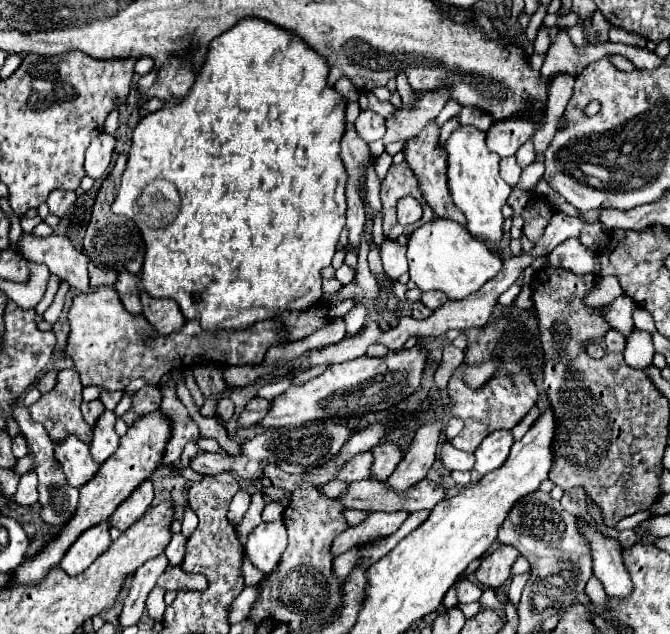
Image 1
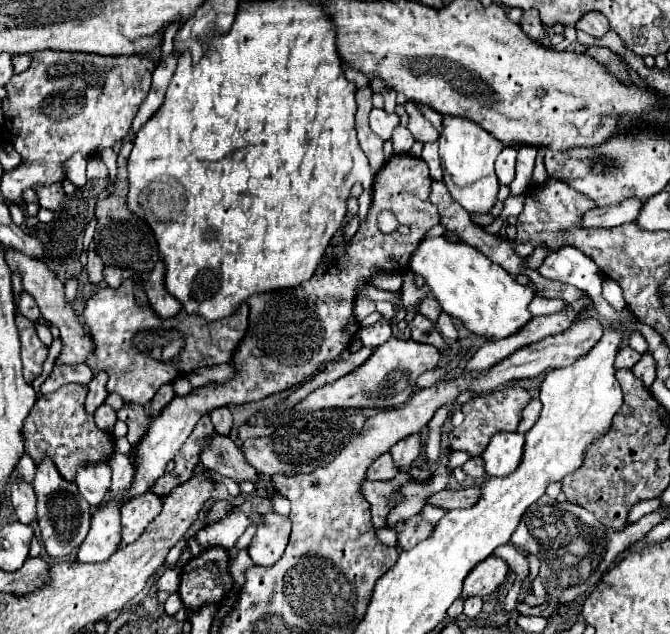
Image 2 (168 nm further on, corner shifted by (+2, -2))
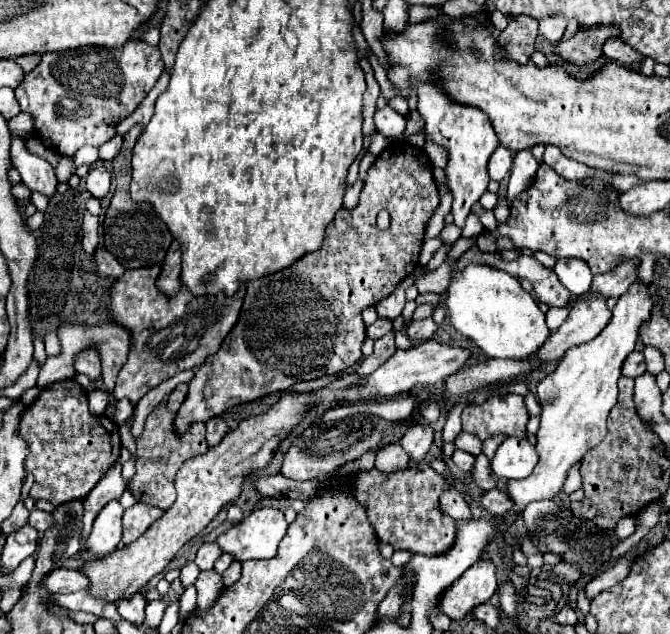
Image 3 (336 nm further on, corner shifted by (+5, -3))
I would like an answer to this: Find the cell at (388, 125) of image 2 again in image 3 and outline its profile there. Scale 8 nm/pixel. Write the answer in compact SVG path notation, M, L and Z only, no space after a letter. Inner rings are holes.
M383 107L375 113L375 127L383 137L395 137L405 131L405 117L391 107Z

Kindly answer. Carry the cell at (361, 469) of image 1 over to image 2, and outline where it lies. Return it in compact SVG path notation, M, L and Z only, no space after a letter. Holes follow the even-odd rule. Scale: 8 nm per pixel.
M386 452L376 458L368 470L368 480L392 480L398 474L398 466L394 464L392 456Z

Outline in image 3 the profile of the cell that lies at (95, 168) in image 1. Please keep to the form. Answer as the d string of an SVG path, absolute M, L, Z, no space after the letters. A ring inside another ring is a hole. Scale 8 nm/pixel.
M93 167L91 173L87 175L87 189L91 191L93 197L103 199L109 191L109 173L105 167Z

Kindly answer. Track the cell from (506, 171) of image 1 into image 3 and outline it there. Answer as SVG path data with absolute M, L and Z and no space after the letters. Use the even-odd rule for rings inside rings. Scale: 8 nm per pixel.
M497 147L497 151L489 159L489 177L493 181L501 181L513 165L513 153L505 147Z

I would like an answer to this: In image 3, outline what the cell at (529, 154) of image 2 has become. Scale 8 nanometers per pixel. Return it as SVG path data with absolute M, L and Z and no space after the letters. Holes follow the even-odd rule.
M529 149L515 153L513 169L511 169L511 175L509 175L509 185L507 185L507 203L509 203L509 207L511 207L511 199L515 199L515 195L525 191L533 183L537 167L539 165L533 159Z

